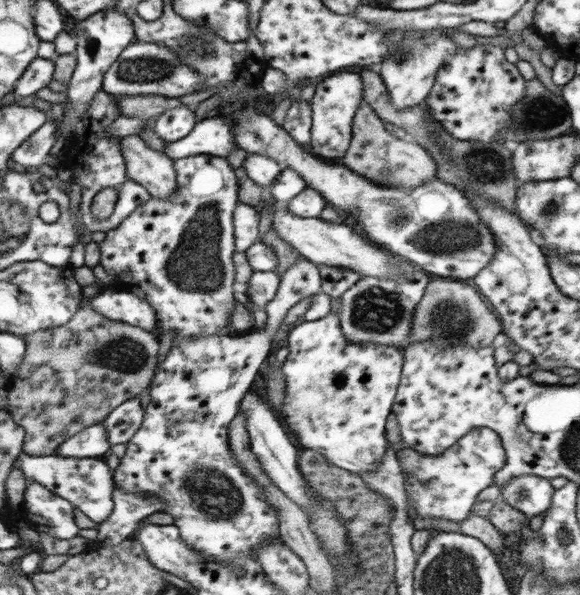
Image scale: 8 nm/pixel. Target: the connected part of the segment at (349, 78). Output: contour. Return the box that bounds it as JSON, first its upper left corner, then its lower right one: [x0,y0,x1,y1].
[309,72,363,162]

